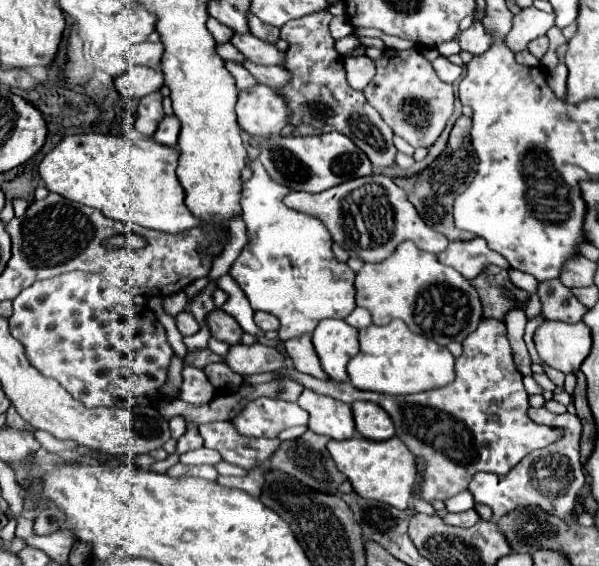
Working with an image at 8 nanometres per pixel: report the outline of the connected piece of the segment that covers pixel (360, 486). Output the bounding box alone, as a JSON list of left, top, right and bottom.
[328,434,416,510]

